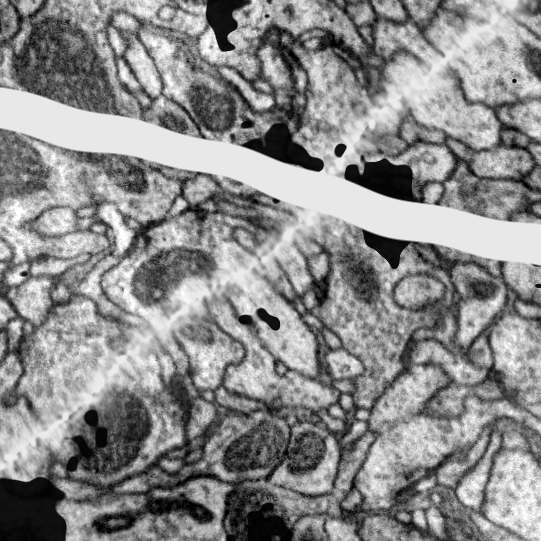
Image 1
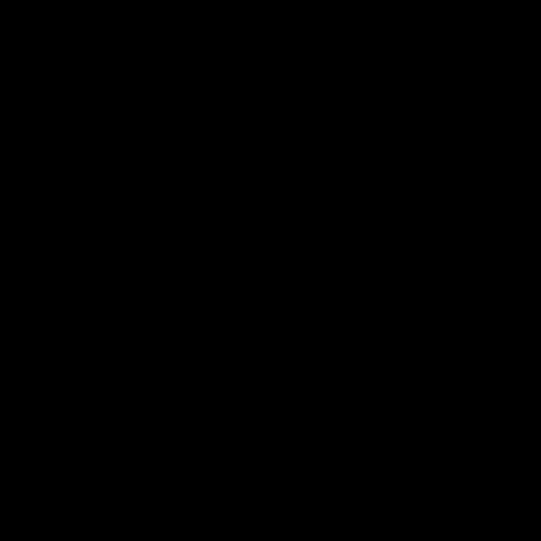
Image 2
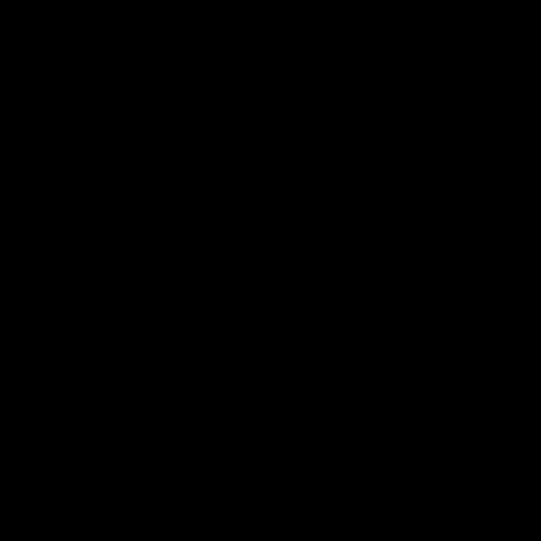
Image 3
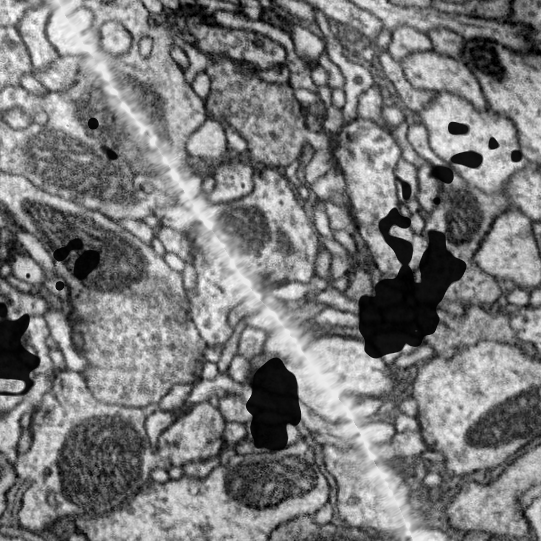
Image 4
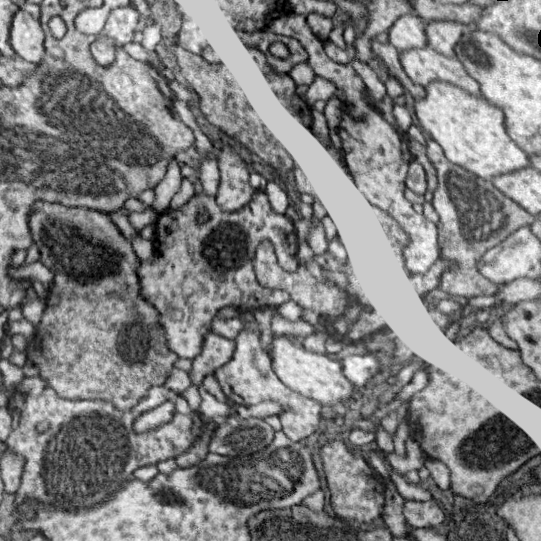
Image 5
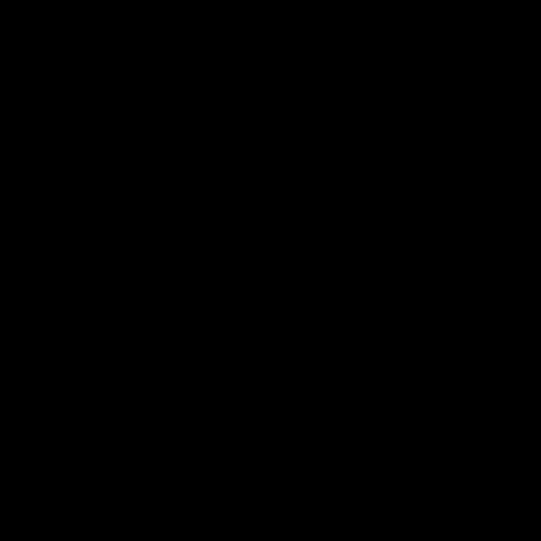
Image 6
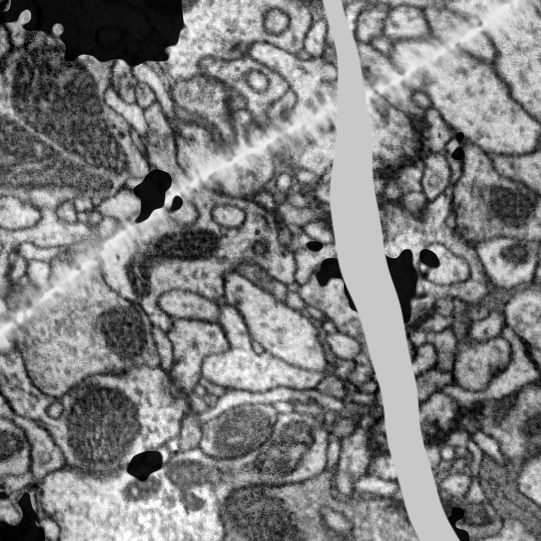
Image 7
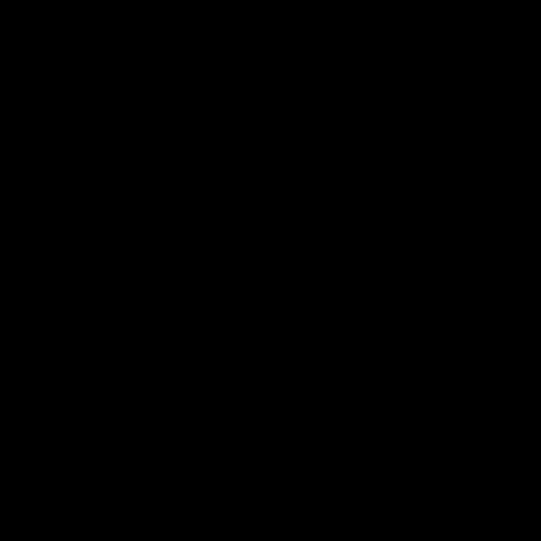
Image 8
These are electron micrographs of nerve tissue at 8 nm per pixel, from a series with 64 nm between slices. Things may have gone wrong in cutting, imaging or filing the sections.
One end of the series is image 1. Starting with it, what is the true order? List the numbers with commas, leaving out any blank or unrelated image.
1, 7, 5, 4

